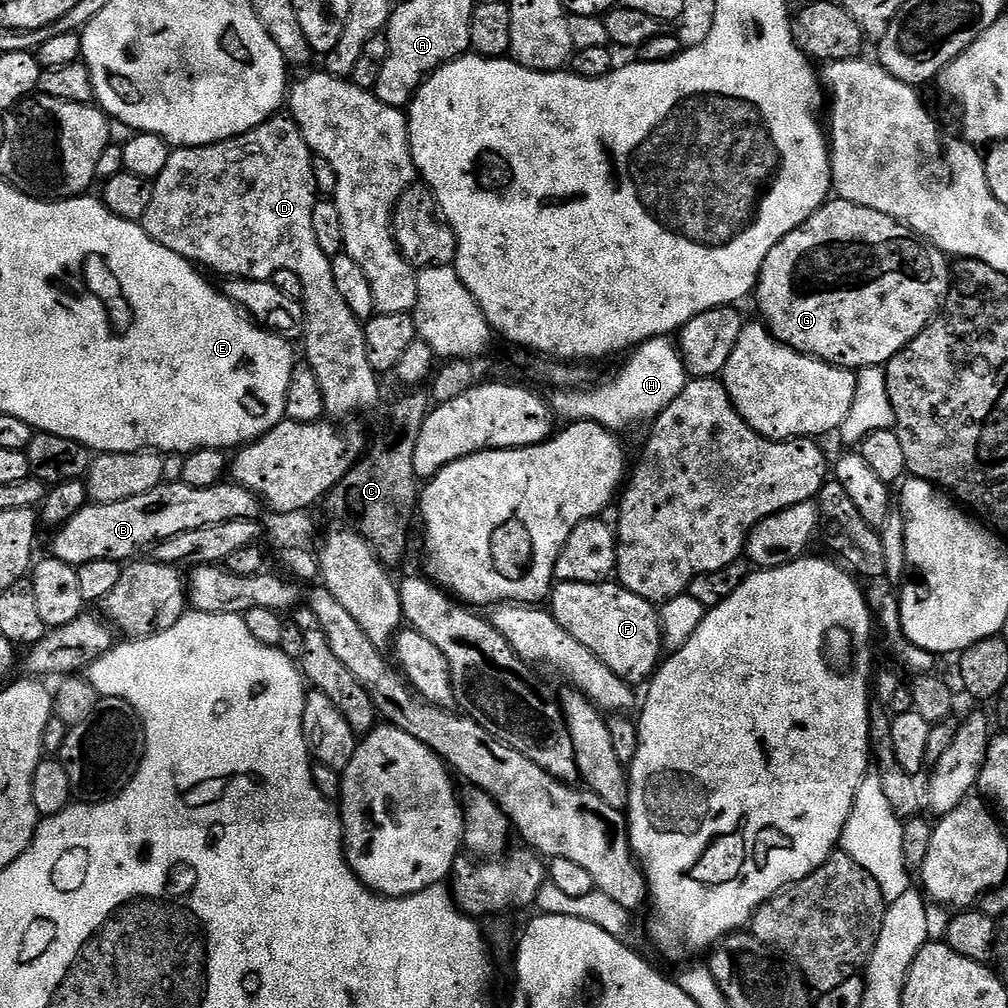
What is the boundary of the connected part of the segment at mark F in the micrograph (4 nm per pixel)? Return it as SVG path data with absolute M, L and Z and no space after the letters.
M618 582L557 583L550 593L550 611L552 617L558 622L558 626L562 626L562 630L566 630L566 634L574 634L574 638L578 638L578 642L582 642L582 646L586 646L586 650L590 650L590 654L598 657L606 667L614 674L618 674L618 678L622 678L627 684L639 686L642 683L641 685L643 685L661 663L662 633L657 605L626 590Z

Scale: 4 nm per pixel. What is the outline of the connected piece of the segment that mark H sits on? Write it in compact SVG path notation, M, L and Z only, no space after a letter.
M656 336L644 341L627 357L629 360L625 362L624 369L609 384L597 383L583 390L553 391L552 400L550 398L551 415L557 421L564 420L560 422L589 420L617 434L624 434L627 428L643 420L655 420L662 410L666 410L666 406L670 406L670 402L674 402L674 398L678 398L678 394L682 394L690 379L677 345L670 341L668 336Z

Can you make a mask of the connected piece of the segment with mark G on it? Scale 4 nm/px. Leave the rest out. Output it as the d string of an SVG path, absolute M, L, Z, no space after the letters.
M832 198L825 202L809 220L802 222L790 234L786 234L786 238L782 238L782 242L778 242L778 246L774 246L770 254L766 254L766 262L762 262L760 278L756 281L754 301L756 300L757 306L760 307L761 317L759 316L759 319L764 327L771 332L775 340L779 340L785 347L792 348L793 351L800 352L803 356L812 356L815 360L824 360L825 363L832 364L835 368L859 370L887 365L888 360L894 358L894 354L901 352L912 339L918 336L920 331L940 311L944 297L948 295L949 287L950 260L940 249L917 236L905 224L900 224L886 214L878 214L878 210L858 206L849 200Z

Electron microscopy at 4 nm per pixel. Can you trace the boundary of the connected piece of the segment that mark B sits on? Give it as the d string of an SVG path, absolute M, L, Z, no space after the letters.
M165 482L146 494L138 494L138 498L126 498L126 502L110 502L109 504L89 502L85 504L78 510L78 514L74 514L74 518L67 520L61 528L55 529L53 536L56 537L52 540L51 555L55 559L73 566L102 562L103 560L128 562L139 557L143 553L140 552L143 548L151 549L164 540L174 538L174 534L186 534L186 530L202 530L206 526L235 520L259 521L261 519L260 508L262 509L260 497L235 482L219 482L206 489L198 489L181 482L175 482L175 484Z

